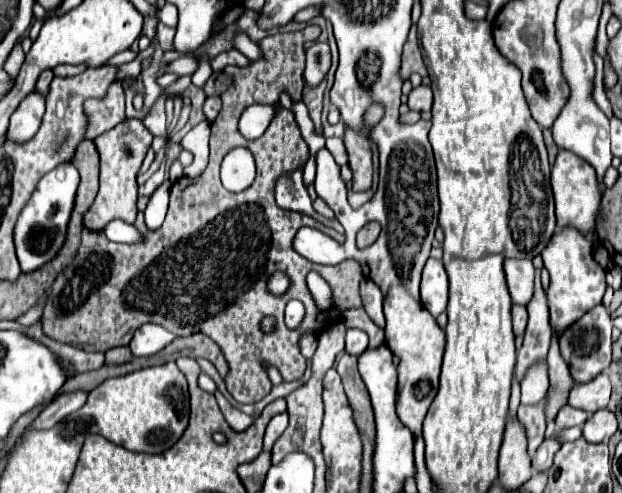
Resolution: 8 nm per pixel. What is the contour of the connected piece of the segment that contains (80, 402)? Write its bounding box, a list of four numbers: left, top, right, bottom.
[29,391,89,429]

